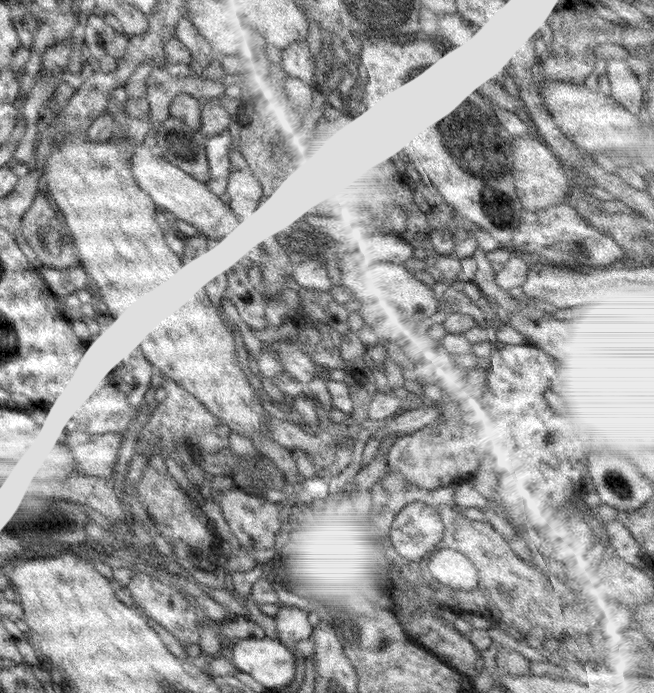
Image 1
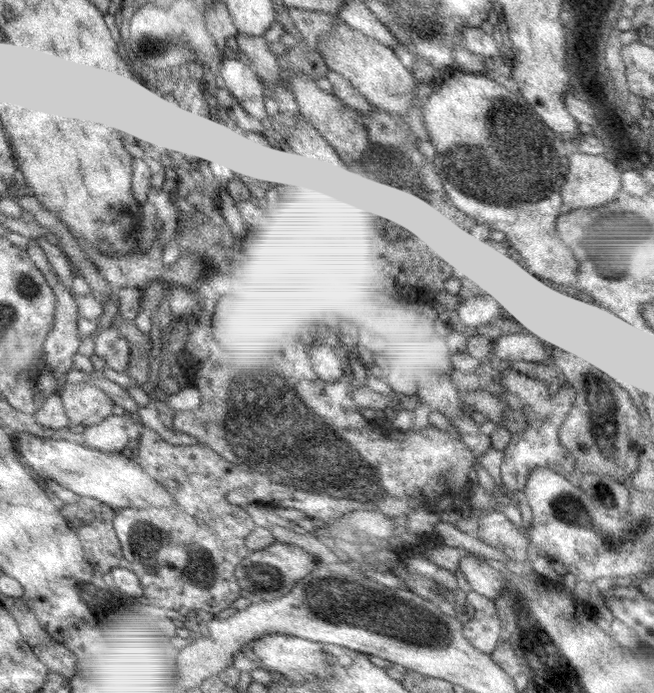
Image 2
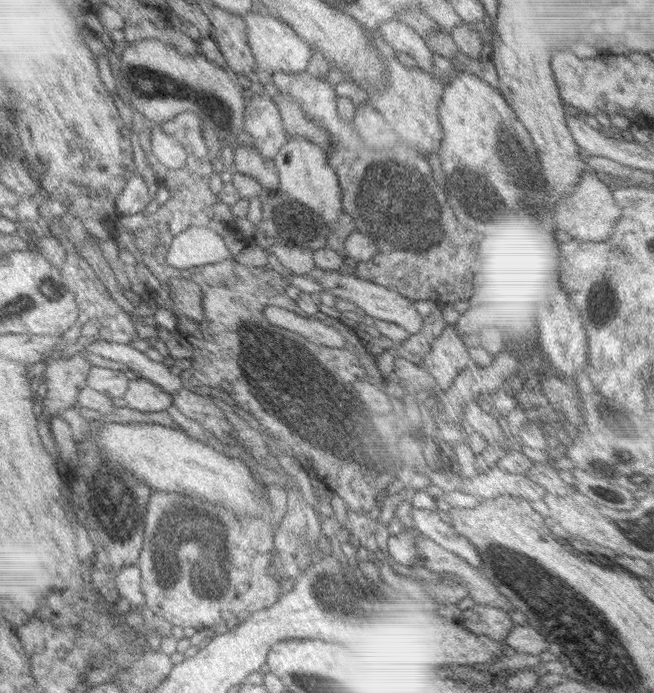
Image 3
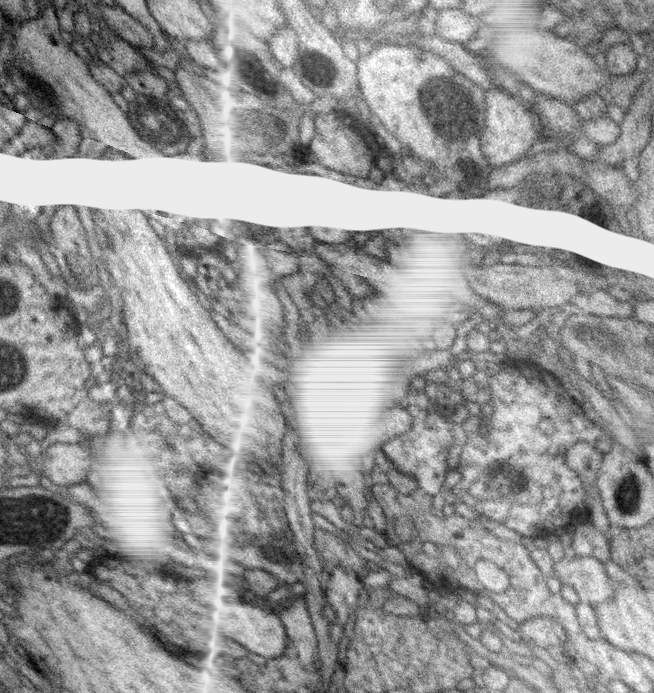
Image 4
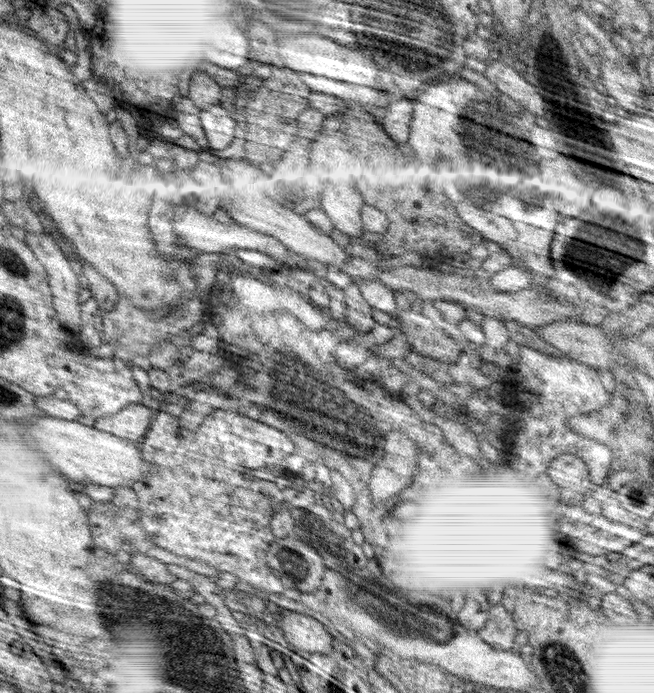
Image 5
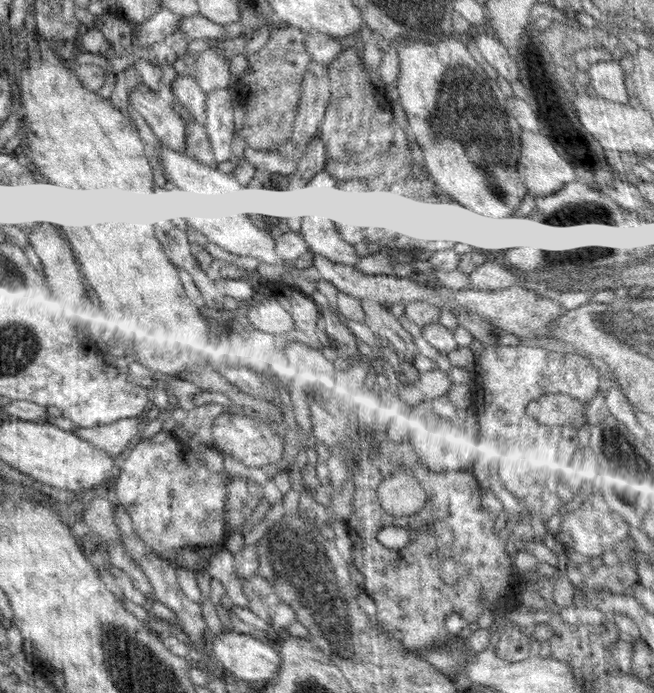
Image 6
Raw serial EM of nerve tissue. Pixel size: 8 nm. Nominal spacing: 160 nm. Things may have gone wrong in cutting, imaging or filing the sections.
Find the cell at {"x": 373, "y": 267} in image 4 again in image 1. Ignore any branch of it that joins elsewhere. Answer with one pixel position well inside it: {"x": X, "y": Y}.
{"x": 388, "y": 280}

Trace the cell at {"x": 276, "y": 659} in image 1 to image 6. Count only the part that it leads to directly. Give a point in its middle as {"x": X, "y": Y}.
{"x": 241, "y": 656}

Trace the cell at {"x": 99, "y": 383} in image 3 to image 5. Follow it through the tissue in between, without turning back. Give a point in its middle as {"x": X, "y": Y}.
{"x": 1, "y": 315}

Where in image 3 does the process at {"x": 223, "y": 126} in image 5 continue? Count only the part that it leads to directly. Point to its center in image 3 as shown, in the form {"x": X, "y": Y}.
{"x": 260, "y": 118}

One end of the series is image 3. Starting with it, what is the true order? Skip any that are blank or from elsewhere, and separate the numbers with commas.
3, 2, 5, 6, 1, 4

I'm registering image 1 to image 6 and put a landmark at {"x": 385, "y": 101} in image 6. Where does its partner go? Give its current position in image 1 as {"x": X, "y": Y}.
{"x": 403, "y": 168}

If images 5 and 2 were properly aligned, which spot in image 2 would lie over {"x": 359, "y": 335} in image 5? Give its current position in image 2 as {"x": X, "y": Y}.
{"x": 348, "y": 380}

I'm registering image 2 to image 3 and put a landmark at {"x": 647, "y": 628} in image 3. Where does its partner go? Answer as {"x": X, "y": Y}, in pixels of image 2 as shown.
{"x": 612, "y": 674}

